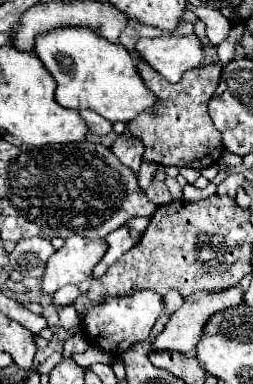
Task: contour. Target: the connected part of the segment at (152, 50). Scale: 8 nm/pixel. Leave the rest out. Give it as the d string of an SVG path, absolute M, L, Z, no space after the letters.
M195 33L183 37L139 39L135 53L147 59L147 63L171 83L177 83L183 73L201 67L203 63L203 45Z

